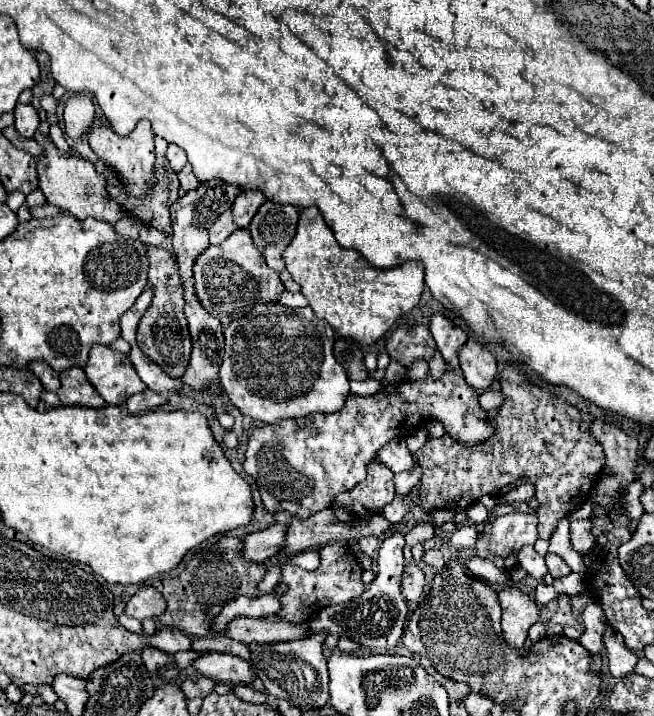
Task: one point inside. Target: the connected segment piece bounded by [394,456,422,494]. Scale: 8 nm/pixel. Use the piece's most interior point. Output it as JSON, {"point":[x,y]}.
{"point":[405,481]}

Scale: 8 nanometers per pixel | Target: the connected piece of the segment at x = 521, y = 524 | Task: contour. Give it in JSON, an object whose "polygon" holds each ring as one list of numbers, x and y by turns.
{"polygon":[[510,512,510,514,500,514,496,516,492,522,488,522,484,526,484,530,478,534,474,546,464,546,464,548,458,548,458,560,460,564,468,564,472,558,488,558,492,560,500,570,512,570,518,560,518,550,522,546,532,546,536,540,538,540,538,532,536,532,536,524,538,524,538,518,536,514,524,514,524,512]]}

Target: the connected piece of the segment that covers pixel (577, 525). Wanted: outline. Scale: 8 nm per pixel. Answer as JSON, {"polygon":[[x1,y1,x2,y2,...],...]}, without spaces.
{"polygon":[[572,520,570,522,570,542,572,542,572,548,580,554,586,554,592,544,594,544,594,536,590,534,590,520]]}

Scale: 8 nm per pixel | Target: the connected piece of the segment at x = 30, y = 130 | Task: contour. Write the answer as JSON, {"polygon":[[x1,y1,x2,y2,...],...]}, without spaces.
{"polygon":[[18,104,16,110,14,110,14,118,16,118,14,126,16,126,16,130,22,136,26,136,26,138,34,136,36,128,38,128,38,122,40,122,38,120,38,112,36,112,34,106,30,106,30,104]]}

